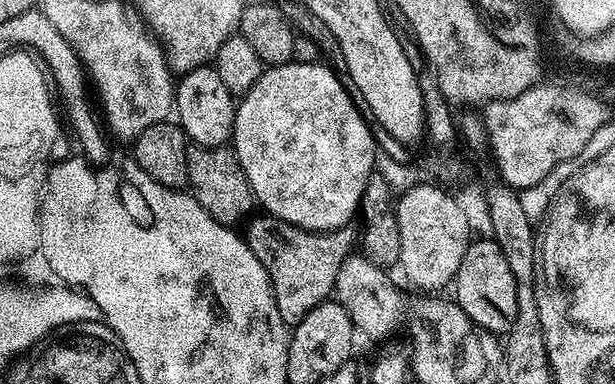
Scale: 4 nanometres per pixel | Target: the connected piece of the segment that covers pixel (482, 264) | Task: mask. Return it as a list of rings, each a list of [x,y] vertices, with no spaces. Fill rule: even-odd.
[[[485,236],[482,242],[470,241],[467,252],[463,256],[463,264],[459,264],[459,272],[455,279],[456,286],[455,301],[463,308],[463,312],[467,312],[467,316],[476,324],[478,330],[484,330],[494,336],[508,334],[516,318],[516,280],[511,274],[506,257],[500,251],[499,244],[494,242],[492,237]]]

